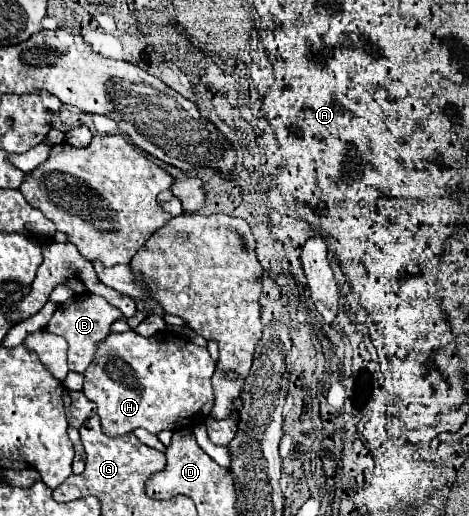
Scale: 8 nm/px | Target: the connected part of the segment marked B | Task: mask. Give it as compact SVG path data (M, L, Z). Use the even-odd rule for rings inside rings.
M84 292L84 294L76 294L68 302L60 304L56 308L54 316L50 318L50 322L46 324L46 330L62 336L68 342L68 368L74 372L84 372L94 358L98 342L102 342L108 336L112 322L118 320L120 316L122 316L122 312L118 308L114 308L112 304L108 304L104 298Z

